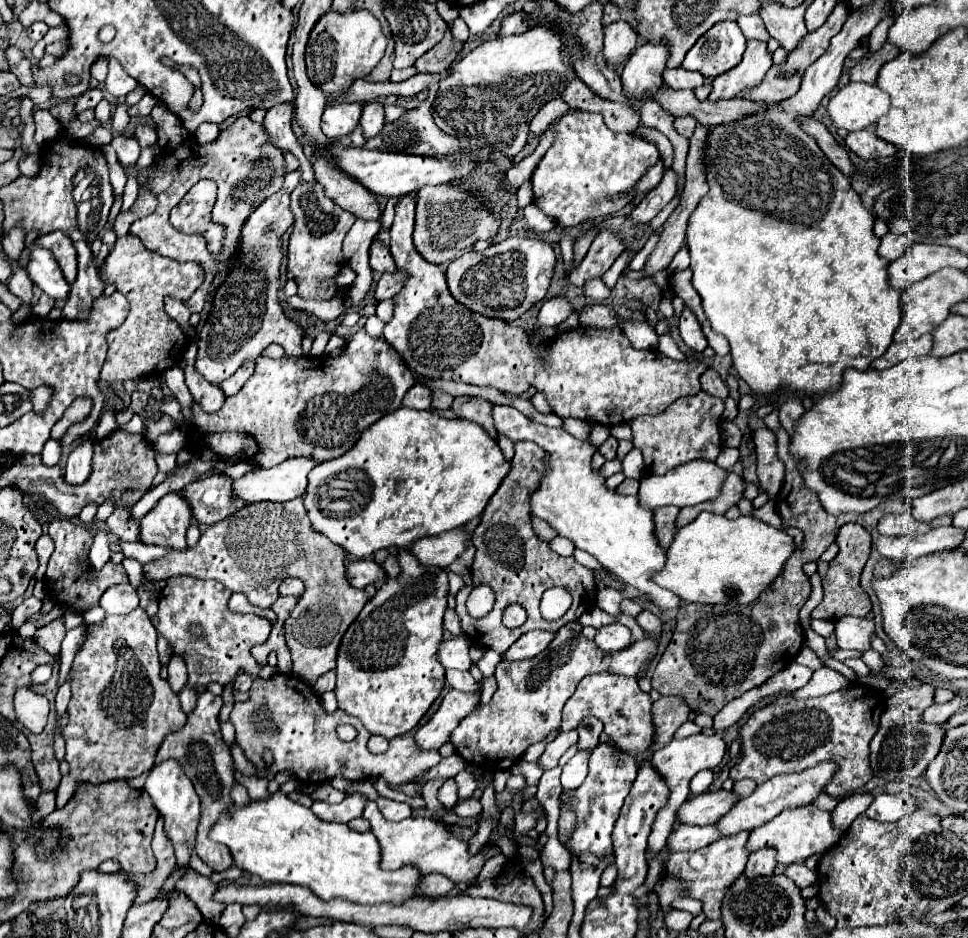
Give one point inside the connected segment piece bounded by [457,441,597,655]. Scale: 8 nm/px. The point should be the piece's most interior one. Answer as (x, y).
(510, 558)

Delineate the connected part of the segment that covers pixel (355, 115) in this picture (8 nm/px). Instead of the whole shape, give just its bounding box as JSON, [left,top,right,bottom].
[321,103,361,139]

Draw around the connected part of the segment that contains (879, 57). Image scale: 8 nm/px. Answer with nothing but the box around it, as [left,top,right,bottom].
[849,43,899,83]

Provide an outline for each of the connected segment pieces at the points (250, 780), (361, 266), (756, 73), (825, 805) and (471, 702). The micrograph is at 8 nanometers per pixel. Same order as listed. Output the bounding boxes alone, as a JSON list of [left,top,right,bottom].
[[233,769,269,799],[343,219,379,305],[709,41,773,101],[812,793,839,811],[417,691,479,749]]

